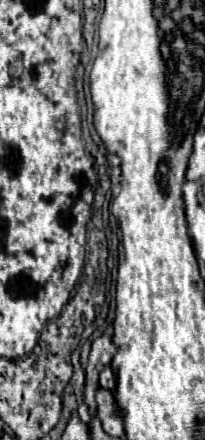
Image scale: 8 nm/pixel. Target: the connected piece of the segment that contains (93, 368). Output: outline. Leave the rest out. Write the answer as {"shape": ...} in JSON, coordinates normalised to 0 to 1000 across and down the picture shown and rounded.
{"shape":[[[502,757],[493,766],[473,766],[444,784],[444,807],[434,807],[434,825],[424,825],[424,870],[415,870],[415,920],[434,925],[434,939],[463,943],[473,934],[473,916],[463,916],[463,889],[483,880],[483,843],[541,825],[551,807],[561,807],[561,784],[532,757]]]}

